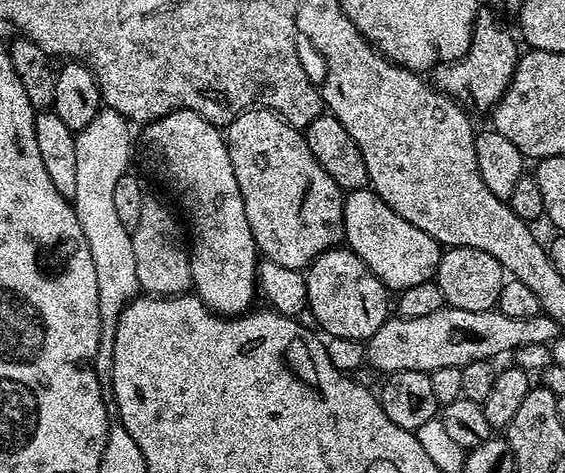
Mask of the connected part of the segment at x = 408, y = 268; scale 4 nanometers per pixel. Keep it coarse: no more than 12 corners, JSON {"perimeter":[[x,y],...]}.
{"perimeter":[[371,188],[344,195],[348,249],[390,291],[430,281],[441,243]]}

